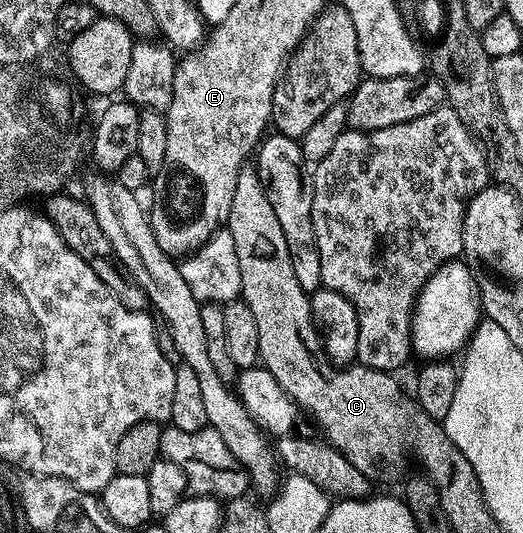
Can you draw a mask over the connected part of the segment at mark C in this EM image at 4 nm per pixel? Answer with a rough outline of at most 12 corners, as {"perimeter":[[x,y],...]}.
{"perimeter":[[257,173],[228,219],[261,365],[367,480],[410,418],[393,373],[316,340]]}

